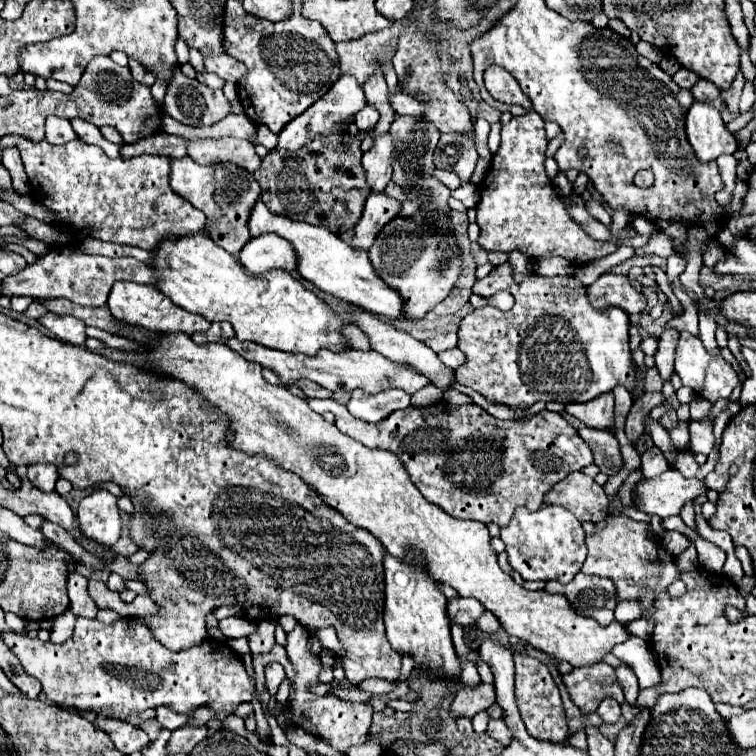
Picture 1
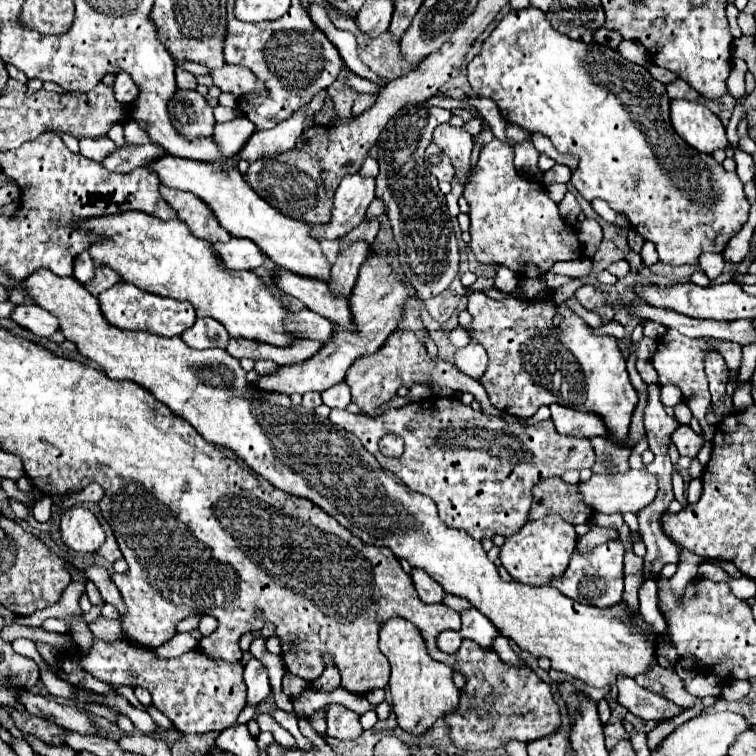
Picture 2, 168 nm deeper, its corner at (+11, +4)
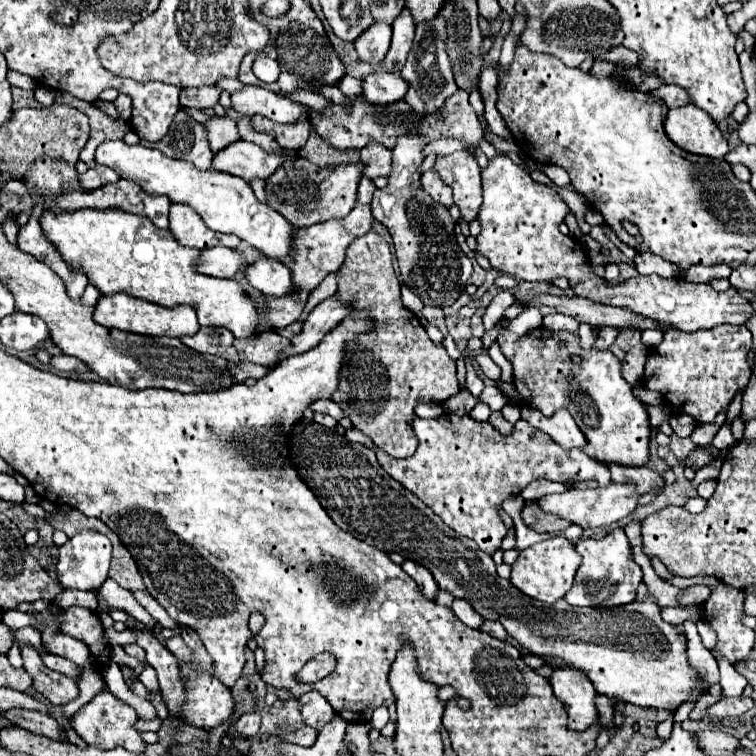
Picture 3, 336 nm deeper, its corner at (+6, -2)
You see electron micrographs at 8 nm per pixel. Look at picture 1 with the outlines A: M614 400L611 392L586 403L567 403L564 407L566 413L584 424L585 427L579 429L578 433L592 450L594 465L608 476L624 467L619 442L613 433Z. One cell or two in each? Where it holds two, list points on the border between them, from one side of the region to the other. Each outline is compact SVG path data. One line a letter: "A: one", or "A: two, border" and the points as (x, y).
A: two, border (584, 427), (600, 429), (602, 431), (612, 430)

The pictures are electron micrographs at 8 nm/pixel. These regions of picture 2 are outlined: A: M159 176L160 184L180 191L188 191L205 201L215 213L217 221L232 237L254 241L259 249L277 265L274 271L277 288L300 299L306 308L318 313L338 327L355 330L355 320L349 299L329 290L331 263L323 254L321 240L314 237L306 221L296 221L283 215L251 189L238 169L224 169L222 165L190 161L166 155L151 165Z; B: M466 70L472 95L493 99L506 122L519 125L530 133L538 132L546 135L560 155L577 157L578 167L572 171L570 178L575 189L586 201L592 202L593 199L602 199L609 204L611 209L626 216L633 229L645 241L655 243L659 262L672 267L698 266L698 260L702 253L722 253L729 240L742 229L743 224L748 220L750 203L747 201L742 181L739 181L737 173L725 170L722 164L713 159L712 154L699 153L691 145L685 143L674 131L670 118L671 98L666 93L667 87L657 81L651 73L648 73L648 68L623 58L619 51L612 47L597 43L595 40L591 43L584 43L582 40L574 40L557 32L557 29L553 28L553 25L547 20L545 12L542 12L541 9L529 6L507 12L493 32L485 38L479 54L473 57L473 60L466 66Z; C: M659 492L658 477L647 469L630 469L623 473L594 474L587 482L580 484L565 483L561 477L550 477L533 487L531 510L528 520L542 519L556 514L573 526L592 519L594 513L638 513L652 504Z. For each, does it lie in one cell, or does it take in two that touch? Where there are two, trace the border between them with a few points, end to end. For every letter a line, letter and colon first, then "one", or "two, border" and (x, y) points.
A: two, border (277, 269), (279, 267), (286, 268), (295, 274), (322, 280), (327, 284)
B: one
C: two, border (578, 484), (577, 490), (581, 494), (581, 499), (594, 512)

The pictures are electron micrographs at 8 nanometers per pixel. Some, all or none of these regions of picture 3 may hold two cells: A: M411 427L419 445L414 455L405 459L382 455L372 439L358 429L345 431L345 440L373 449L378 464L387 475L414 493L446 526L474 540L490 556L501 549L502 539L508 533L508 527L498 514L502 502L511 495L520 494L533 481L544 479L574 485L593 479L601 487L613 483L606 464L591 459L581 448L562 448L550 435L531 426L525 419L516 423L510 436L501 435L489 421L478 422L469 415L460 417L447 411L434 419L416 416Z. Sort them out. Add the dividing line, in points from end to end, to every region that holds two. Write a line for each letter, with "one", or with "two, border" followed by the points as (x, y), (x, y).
A: one

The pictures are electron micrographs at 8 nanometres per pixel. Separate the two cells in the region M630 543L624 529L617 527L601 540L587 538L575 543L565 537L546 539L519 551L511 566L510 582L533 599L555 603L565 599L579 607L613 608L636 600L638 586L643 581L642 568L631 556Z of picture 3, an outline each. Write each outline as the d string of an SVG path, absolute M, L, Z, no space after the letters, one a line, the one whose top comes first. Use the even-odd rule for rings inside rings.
M617 527L599 541L587 538L585 541L576 541L574 544L576 551L580 554L581 562L572 588L563 597L569 605L613 608L636 600L638 586L643 581L643 572L631 556L630 543L624 529Z
M561 536L548 538L519 551L518 559L511 566L509 580L524 595L542 603L552 604L565 597L566 592L570 591L580 562L580 554L576 551L574 542Z

